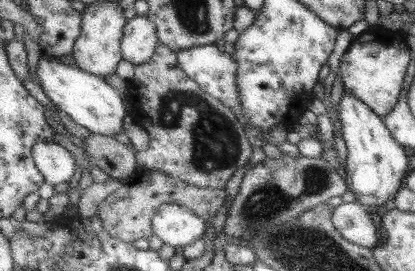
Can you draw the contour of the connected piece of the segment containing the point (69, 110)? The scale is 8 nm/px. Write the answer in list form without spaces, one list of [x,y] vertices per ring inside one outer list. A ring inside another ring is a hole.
[[[46,56],[39,59],[36,75],[45,95],[77,124],[92,133],[104,136],[123,132],[123,119],[129,114],[125,100],[120,92],[107,84],[101,76]]]

